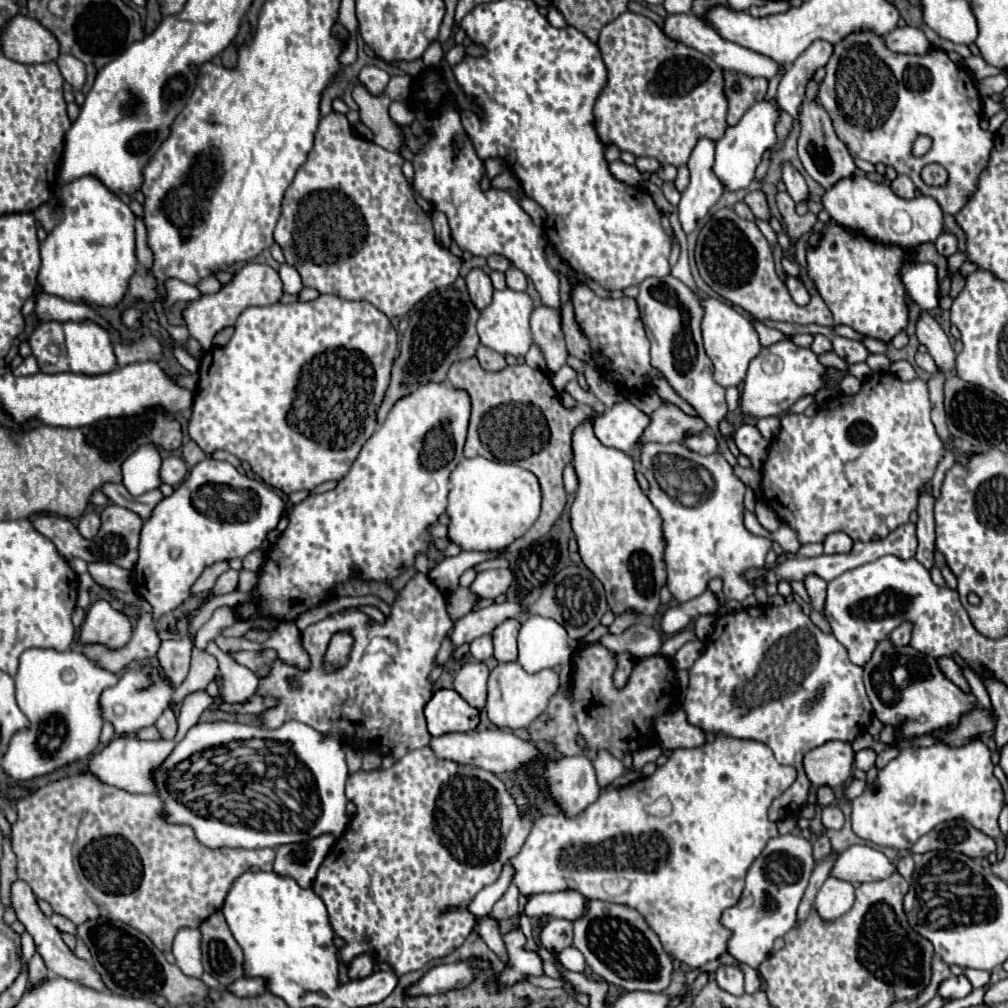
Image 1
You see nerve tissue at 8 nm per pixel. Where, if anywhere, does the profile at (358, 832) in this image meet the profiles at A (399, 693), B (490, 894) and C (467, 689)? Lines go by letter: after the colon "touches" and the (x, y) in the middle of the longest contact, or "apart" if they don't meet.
A: touches (411, 751)
B: touches (481, 889)
C: apart

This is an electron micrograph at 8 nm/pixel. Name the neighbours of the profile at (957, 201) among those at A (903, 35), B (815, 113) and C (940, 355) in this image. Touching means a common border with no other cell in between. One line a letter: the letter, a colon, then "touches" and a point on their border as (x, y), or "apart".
A: touches (903, 53)
B: touches (832, 123)
C: apart

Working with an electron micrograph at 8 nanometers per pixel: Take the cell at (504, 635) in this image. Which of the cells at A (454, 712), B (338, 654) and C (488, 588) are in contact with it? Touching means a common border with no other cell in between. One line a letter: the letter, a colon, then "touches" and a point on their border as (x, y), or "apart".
A: apart
B: apart
C: apart

